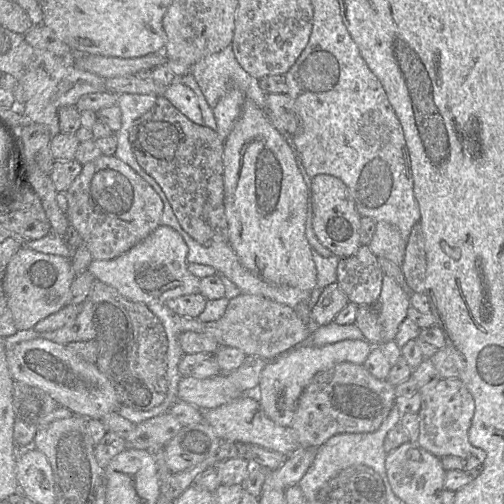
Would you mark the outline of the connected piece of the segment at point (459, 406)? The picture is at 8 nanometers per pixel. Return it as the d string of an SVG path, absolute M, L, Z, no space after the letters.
M459 378L440 379L438 383L423 388L419 393L421 406L418 412L419 436L416 443L438 458L446 456L475 458L483 463L486 459L485 451L473 446L468 437L475 402L463 382Z

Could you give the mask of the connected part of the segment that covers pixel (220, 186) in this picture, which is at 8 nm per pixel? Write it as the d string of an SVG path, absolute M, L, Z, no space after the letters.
M157 96L155 104L133 122L128 140L138 164L161 187L185 232L203 246L228 243L228 223L224 207L224 142L217 132L205 125L193 123L164 96Z

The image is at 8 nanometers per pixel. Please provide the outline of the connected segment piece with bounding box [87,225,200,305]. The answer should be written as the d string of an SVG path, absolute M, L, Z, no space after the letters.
M159 225L124 254L111 260L93 260L87 270L133 302L165 304L173 298L200 293L200 278L189 272L187 254L188 247L181 235L169 226Z

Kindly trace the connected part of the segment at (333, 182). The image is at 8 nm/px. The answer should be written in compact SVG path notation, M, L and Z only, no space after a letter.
M318 174L311 178L311 204L313 209L313 229L318 240L334 255L344 258L354 254L361 246L361 216L345 183L329 174Z

